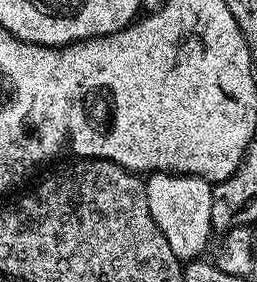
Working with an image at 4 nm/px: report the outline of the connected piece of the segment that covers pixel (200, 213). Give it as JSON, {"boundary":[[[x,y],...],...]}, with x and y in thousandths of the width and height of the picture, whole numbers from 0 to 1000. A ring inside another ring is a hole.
{"boundary":[[[588,613],[568,624],[564,660],[580,755],[595,755],[595,784],[611,784],[611,812],[642,826],[642,855],[658,855],[658,883],[704,926],[759,926],[805,876],[805,844],[829,833],[821,759],[829,755],[825,652],[763,621],[685,621],[677,613]]]}

